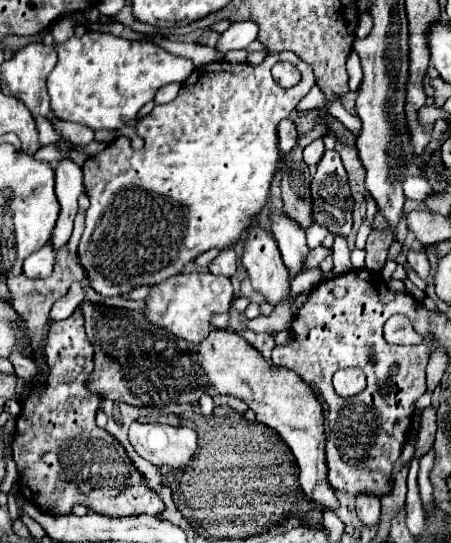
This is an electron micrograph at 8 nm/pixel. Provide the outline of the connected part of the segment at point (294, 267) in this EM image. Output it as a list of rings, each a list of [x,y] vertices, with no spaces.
[[[282,211],[272,213],[272,215],[274,215],[272,231],[274,231],[274,239],[282,253],[282,261],[286,269],[290,271],[290,275],[296,277],[304,271],[304,261],[306,261],[306,255],[310,253],[306,245],[306,235]]]

